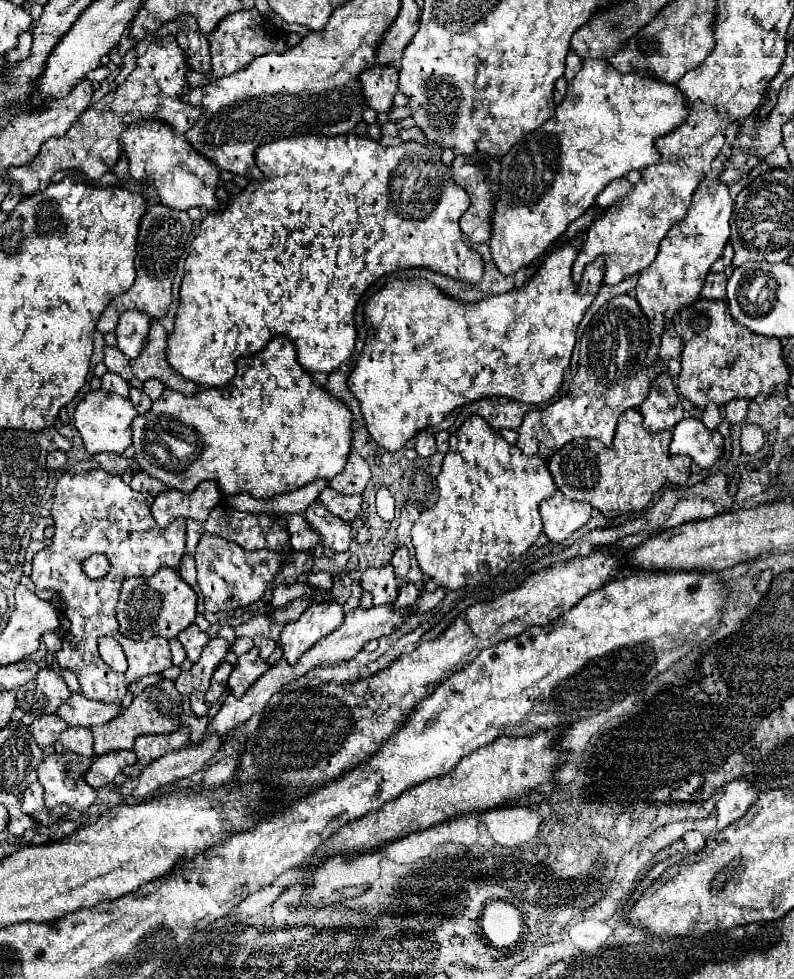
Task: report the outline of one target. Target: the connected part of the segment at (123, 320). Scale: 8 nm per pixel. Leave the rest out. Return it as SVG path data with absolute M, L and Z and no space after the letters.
M124 311L116 327L118 349L130 359L138 357L148 327L150 327L150 317L144 311Z

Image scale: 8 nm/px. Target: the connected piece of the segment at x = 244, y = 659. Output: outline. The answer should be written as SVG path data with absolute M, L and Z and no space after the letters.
M256 647L246 651L244 655L240 655L232 673L230 673L230 679L228 679L230 693L240 699L268 671L268 667L270 665L260 659Z

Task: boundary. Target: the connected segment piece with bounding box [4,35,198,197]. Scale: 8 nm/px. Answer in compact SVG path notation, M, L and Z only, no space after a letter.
M172 35L164 39L152 39L146 53L138 57L138 67L116 91L110 91L98 103L90 105L86 113L82 113L78 121L66 131L64 137L48 139L42 145L36 159L20 167L10 167L4 173L4 177L12 185L20 187L22 197L32 197L44 191L52 175L62 169L78 169L92 181L112 171L122 153L118 135L128 125L138 123L138 119L164 121L174 129L176 135L186 133L186 127L190 127L190 123L198 119L198 107L186 107L186 103L182 103L180 99L182 93L186 91L186 71L188 71L188 65L184 59L184 51L178 47Z

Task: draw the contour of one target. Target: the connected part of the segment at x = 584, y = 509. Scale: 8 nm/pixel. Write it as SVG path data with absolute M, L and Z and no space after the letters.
M556 491L550 499L544 499L540 503L540 515L544 523L544 533L550 541L564 541L568 539L576 529L588 523L592 505L590 503L578 503L568 497L564 497L560 491Z

